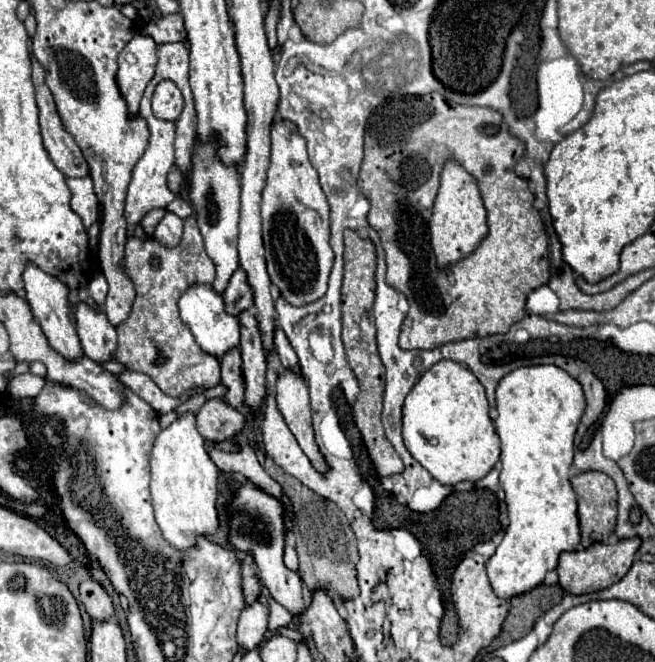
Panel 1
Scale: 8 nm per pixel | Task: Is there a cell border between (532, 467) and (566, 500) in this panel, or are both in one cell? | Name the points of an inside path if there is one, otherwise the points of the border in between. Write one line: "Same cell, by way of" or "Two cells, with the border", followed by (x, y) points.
Same cell, by way of (538, 490)

